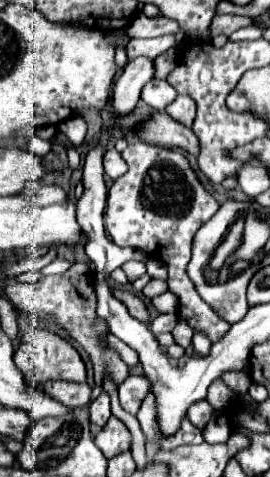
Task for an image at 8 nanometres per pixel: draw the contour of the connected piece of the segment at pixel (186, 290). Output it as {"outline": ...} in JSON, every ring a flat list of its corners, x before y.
{"outline":[[127,148,121,152,129,170,113,182,107,192,105,228,117,246,143,250,149,258,163,262,169,270,169,290,179,298,177,316,195,332,203,332,211,342,217,342,229,332,229,324,221,320,197,294,187,276,191,256,191,240,195,232,219,210,217,200,197,178,185,154,167,148]]}

